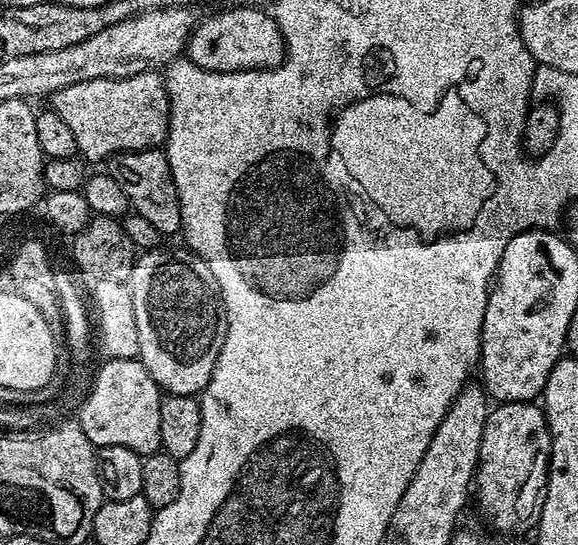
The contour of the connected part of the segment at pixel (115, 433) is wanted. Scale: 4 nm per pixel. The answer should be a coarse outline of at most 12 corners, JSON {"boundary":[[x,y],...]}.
{"boundary":[[134,360],[96,371],[77,423],[89,442],[160,451],[161,389]]}

